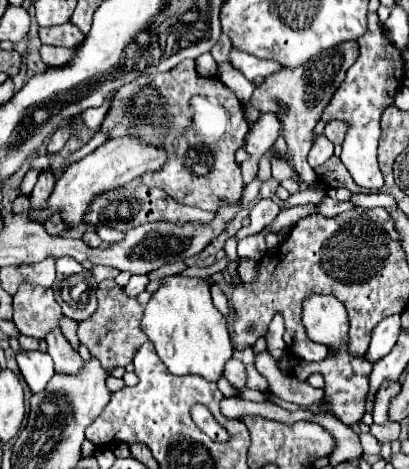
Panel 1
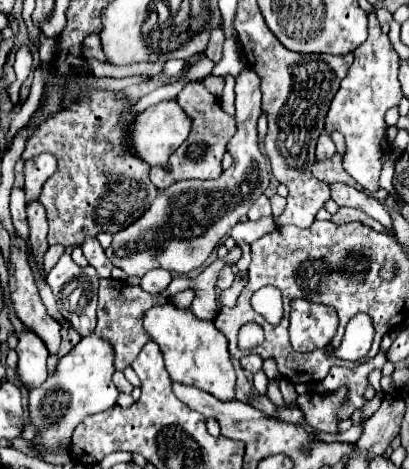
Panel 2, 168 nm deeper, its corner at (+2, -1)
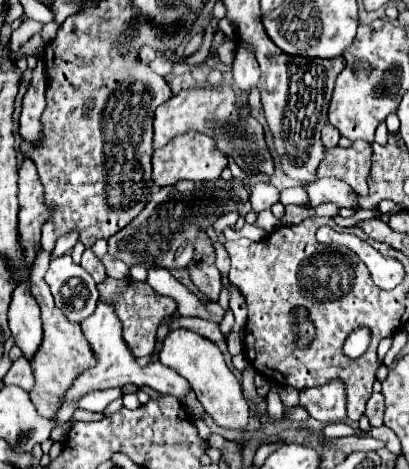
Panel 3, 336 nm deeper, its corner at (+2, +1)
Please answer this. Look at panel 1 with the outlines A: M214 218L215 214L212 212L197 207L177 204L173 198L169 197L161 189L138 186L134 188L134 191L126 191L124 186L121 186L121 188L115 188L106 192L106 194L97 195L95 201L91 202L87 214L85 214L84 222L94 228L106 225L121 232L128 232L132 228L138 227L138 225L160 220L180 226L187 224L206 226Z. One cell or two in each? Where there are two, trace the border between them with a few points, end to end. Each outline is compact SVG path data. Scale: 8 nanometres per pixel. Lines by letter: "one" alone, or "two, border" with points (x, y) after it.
A: one

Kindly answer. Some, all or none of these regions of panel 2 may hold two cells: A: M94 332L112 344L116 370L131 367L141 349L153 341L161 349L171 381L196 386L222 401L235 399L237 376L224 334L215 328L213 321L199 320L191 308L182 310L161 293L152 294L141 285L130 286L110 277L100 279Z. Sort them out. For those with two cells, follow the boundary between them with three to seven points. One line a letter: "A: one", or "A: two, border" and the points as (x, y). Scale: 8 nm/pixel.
A: two, border (169, 302), (151, 307), (143, 316), (144, 329), (152, 340)

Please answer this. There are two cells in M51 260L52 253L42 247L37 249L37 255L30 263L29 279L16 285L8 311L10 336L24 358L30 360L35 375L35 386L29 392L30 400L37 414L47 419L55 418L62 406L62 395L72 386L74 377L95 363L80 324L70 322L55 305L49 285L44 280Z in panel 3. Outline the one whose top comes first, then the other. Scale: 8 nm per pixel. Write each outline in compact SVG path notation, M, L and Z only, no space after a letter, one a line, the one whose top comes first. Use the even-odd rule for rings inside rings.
M39 247L37 255L30 263L30 275L27 282L30 283L30 294L33 295L40 308L42 320L43 340L36 357L30 361L35 375L35 386L29 392L30 400L35 405L37 414L42 418L54 419L56 413L62 406L62 395L72 386L74 377L78 376L83 369L94 366L93 353L90 353L90 346L85 339L80 324L70 322L61 309L55 305L49 285L44 277L50 266L52 253Z
M18 283L13 291L8 311L8 329L24 358L32 361L43 340L40 308L30 294L30 283Z

